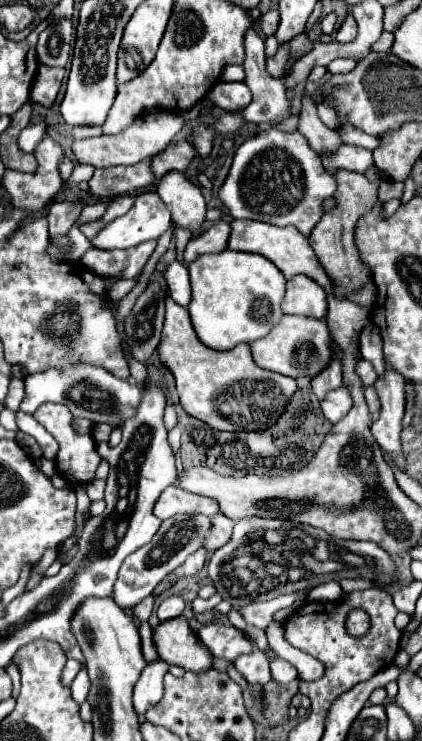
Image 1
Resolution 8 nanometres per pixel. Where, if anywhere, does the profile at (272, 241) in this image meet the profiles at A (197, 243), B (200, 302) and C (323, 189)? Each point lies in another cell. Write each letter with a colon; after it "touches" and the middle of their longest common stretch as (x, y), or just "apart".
A: touches (229, 235)
B: touches (263, 256)
C: touches (274, 224)

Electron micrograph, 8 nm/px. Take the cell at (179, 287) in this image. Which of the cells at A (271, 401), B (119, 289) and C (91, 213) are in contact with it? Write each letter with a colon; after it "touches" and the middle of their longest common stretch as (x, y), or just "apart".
A: touches (176, 302)
B: apart
C: apart

